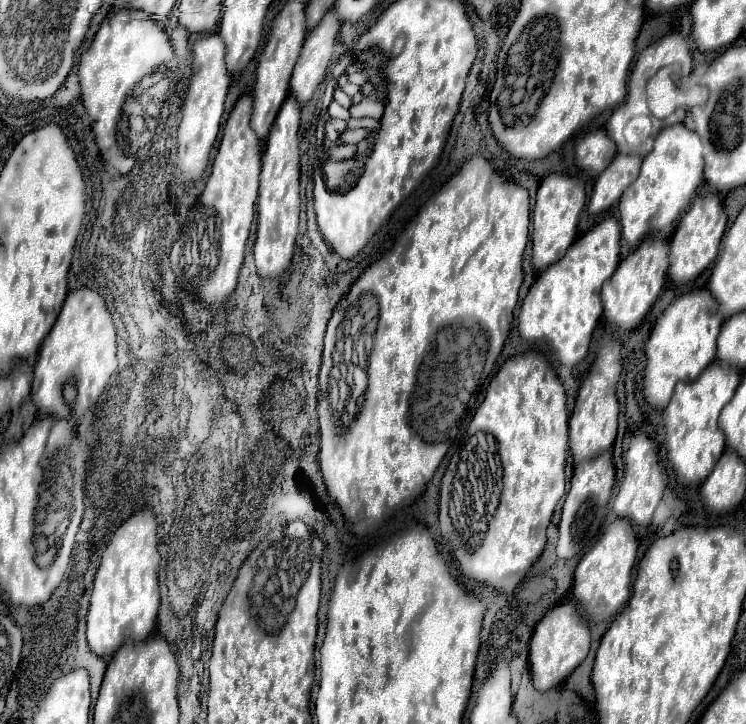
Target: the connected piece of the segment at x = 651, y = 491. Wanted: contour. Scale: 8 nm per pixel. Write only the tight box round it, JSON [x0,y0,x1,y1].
[612,431,664,525]

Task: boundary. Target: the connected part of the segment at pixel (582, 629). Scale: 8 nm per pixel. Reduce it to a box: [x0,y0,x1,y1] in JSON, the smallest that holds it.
[530,601,590,691]

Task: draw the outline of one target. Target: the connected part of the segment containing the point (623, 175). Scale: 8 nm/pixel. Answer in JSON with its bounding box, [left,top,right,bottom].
[588,155,642,215]

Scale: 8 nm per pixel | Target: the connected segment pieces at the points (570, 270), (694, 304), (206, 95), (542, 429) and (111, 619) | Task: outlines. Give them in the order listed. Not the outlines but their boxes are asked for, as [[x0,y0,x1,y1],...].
[[518,217,620,365],[644,289,724,409],[174,33,230,183],[460,351,568,593],[88,509,160,659]]

